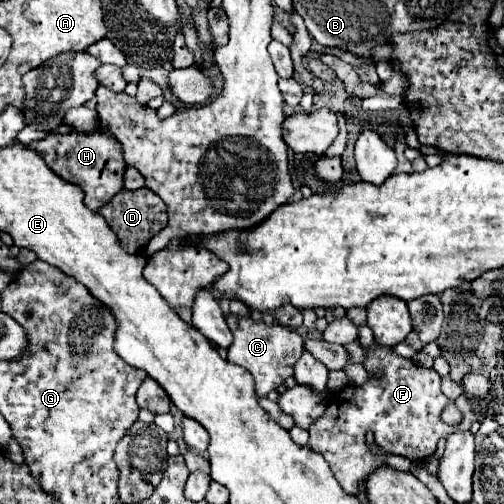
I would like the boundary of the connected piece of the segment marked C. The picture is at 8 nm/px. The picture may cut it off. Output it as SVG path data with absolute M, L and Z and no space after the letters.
M226 314L226 324L234 336L230 348L228 348L228 362L244 366L252 376L254 376L254 390L260 398L266 398L270 390L276 390L284 384L286 378L292 376L296 360L302 356L302 338L280 324L264 324L252 320L248 314L238 316L238 314Z

